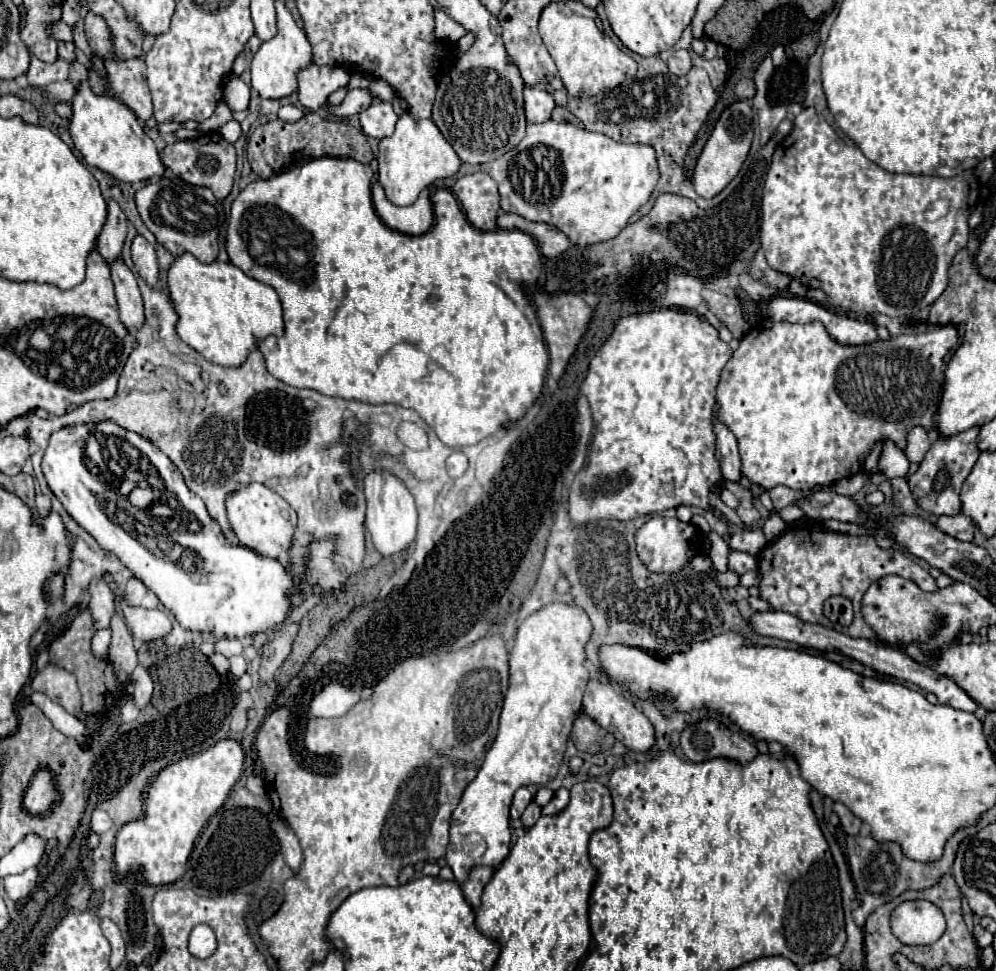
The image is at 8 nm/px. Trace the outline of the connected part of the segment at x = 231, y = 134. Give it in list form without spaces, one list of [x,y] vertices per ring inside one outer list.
[[[232,119],[232,121],[228,121],[228,123],[220,129],[220,133],[222,133],[222,137],[224,137],[228,143],[236,143],[238,137],[240,137],[240,133],[242,133],[242,129],[240,129],[240,123]]]

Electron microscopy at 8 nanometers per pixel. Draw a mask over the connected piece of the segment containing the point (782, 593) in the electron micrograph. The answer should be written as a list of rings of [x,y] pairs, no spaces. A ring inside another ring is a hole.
[[[820,525],[796,529],[796,531],[786,531],[782,537],[778,537],[776,541],[766,545],[766,549],[758,555],[758,565],[760,565],[760,575],[762,575],[762,581],[760,581],[762,599],[768,601],[774,611],[786,611],[790,615],[796,615],[802,621],[808,621],[808,623],[836,627],[824,617],[822,605],[828,597],[842,595],[842,597],[848,597],[854,605],[854,621],[850,627],[838,625],[838,631],[844,635],[850,635],[850,637],[864,637],[874,643],[878,643],[878,639],[876,639],[874,631],[870,629],[870,625],[862,619],[862,613],[860,613],[862,595],[866,593],[866,589],[872,581],[884,577],[884,575],[896,573],[904,579],[914,581],[924,591],[936,591],[936,583],[930,577],[930,573],[926,569],[922,569],[920,565],[916,565],[902,551],[880,549],[872,535],[854,537],[854,535],[844,535],[844,533],[832,533],[832,531],[822,529]],[[766,551],[770,551],[768,559],[766,559]],[[792,587],[802,587],[808,593],[806,603],[796,605],[790,601],[788,591]]]

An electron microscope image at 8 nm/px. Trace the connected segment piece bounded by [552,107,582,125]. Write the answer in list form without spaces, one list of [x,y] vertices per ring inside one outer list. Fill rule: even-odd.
[[[556,107],[554,109],[554,113],[552,113],[552,119],[554,121],[566,121],[566,123],[574,123],[574,125],[582,125],[568,109],[564,109],[564,107]]]

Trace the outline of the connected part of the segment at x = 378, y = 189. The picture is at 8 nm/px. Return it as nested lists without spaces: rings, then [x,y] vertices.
[[[376,181],[372,185],[372,201],[374,201],[376,213],[390,229],[402,231],[406,235],[422,235],[434,223],[434,209],[430,203],[430,192],[435,190],[435,186],[432,190],[430,187],[429,190],[424,189],[412,205],[398,207],[386,199],[382,185]]]

